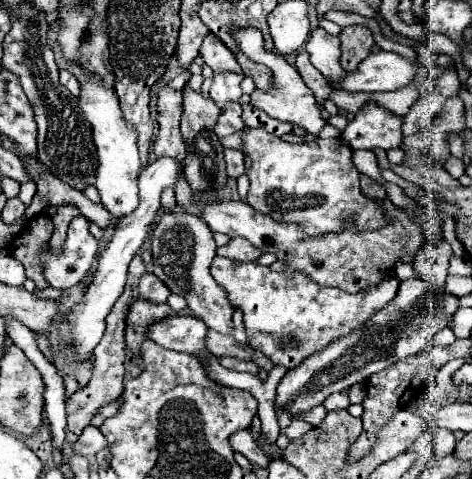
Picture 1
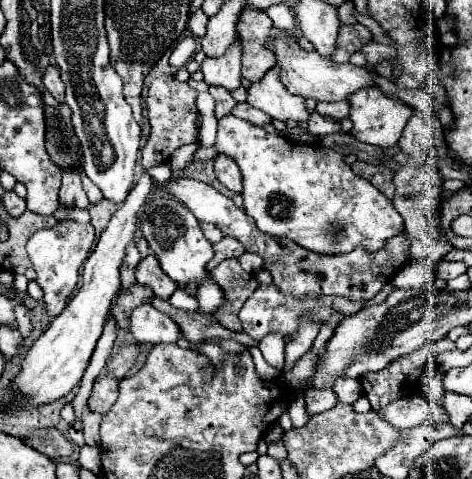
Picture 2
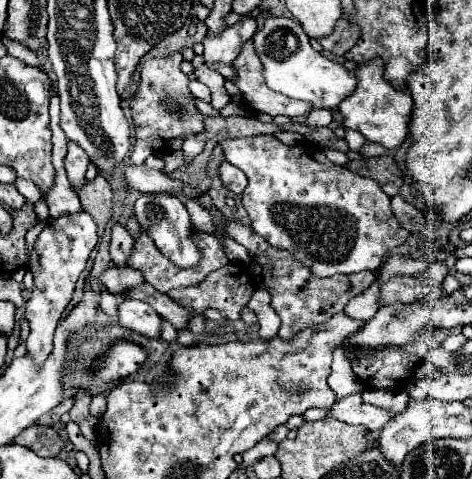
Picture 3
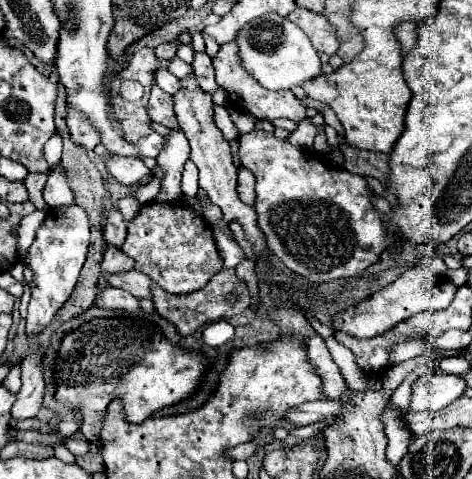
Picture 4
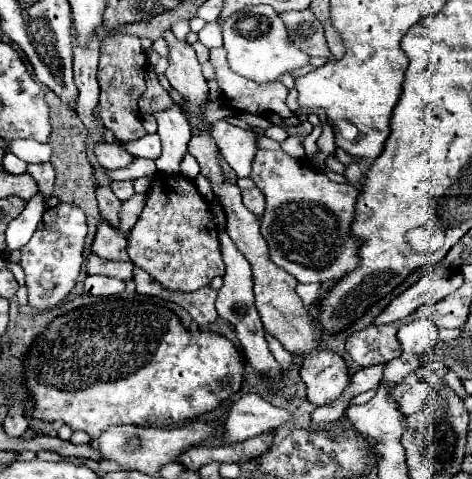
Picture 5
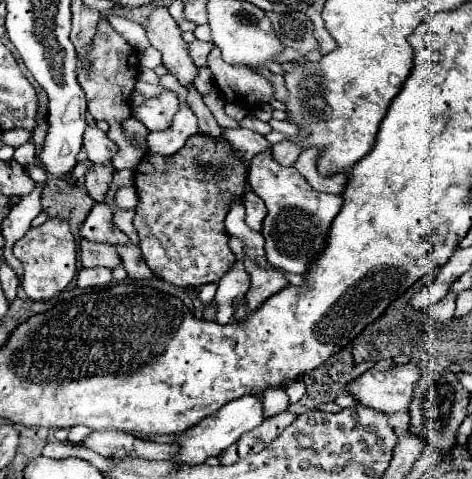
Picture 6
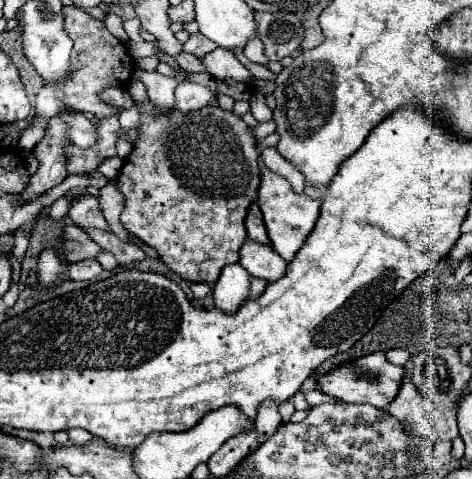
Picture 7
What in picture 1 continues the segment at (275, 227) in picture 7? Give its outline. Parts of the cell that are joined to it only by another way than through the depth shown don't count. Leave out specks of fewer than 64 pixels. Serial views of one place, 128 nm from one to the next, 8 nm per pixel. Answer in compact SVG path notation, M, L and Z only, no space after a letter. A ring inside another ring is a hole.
M244 128L240 150L250 154L252 160L246 202L276 222L298 224L312 238L342 232L348 222L358 230L378 230L392 224L392 218L386 216L379 204L360 192L358 170L350 158L352 148L338 138L288 144L262 128Z

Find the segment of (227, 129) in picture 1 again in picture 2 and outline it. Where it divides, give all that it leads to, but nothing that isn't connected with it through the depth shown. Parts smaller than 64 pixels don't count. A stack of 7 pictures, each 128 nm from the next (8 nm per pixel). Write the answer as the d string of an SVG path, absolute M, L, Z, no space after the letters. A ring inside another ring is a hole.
M210 86L208 92L210 92L210 94L214 96L214 100L216 100L216 118L230 114L230 110L236 106L236 100L232 98L232 94L230 94L228 90L224 90L224 88L216 88L216 86Z

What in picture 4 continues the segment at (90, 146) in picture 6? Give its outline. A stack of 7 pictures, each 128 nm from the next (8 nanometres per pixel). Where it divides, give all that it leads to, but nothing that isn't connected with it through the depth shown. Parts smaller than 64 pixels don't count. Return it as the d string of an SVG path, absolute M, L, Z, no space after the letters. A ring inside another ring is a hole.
M108 156L104 160L108 172L112 172L112 176L126 186L136 186L138 180L142 180L144 176L148 176L148 168L144 166L144 162L140 158L124 158L124 156Z

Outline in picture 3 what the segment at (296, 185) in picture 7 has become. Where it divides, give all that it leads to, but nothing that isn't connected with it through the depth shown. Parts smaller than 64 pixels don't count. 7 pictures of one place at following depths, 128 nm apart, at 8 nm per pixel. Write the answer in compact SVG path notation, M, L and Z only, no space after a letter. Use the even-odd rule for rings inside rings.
M314 108L308 116L306 116L306 126L308 128L322 128L322 126L328 126L332 122L332 112L330 110L318 110L318 108Z

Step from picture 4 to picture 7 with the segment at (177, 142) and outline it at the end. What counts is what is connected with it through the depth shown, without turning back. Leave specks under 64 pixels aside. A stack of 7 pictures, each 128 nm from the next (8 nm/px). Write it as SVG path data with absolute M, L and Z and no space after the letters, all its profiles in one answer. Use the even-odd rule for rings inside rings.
M134 70L134 80L140 80L146 86L146 92L150 96L150 100L162 108L168 110L174 106L174 90L178 86L178 78L166 78L162 74L148 72L148 70Z

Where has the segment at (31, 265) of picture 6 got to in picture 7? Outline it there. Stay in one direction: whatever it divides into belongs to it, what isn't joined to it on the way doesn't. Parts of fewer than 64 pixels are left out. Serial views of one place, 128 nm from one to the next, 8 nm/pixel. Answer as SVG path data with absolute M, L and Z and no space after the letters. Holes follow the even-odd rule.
M44 250L40 254L40 260L38 260L38 268L40 268L40 274L38 274L38 280L42 286L50 286L58 280L58 274L62 272L62 258L54 252L54 250Z

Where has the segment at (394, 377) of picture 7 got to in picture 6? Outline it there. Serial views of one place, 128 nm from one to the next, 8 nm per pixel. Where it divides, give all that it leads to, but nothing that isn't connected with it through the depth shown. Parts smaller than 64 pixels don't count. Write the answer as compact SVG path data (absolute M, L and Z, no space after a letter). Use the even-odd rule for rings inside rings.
M382 360L376 362L370 370L366 370L362 376L358 376L356 380L352 380L346 386L346 392L350 392L360 404L374 408L378 412L384 414L392 414L392 412L402 412L408 410L410 402L412 402L412 390L416 386L416 380L420 380L420 370L414 364L390 364L388 368L382 366Z

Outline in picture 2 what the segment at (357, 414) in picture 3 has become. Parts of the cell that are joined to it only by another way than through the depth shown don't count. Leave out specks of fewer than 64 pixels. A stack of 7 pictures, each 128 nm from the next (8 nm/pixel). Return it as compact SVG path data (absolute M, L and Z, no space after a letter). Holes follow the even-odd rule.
M410 396L410 398L402 398L396 400L392 404L388 404L386 408L378 410L378 414L394 428L412 428L416 424L422 424L424 420L428 420L430 416L434 420L438 420L440 416L444 416L442 410L434 410L428 406L428 402L422 396Z

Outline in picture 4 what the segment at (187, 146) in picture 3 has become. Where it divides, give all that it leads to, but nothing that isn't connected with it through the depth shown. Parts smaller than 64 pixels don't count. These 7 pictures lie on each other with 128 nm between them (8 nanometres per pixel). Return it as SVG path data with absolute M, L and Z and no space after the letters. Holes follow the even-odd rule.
M188 160L186 166L184 166L184 174L182 174L182 192L186 196L194 198L198 194L198 188L200 188L198 186L198 172L196 172L192 160Z

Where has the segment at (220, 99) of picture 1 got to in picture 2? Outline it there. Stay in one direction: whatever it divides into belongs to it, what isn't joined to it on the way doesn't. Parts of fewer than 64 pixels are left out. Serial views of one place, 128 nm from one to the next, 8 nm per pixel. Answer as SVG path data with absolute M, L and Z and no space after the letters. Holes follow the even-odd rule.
M236 34L236 40L228 46L224 56L204 58L204 62L202 62L204 82L222 86L226 90L236 90L240 86L240 78L242 78L240 56L242 56L242 46L240 46L240 36Z

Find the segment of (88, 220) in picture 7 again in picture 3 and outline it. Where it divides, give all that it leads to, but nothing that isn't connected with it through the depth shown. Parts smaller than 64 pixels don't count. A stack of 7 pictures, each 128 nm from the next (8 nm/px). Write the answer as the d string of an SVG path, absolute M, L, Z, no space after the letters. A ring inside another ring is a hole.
M110 266L106 268L102 274L100 274L100 282L112 292L116 294L118 298L128 298L124 294L124 290L128 288L134 288L138 284L144 282L144 276L140 270L132 268L132 266L124 266L124 268L118 268L118 266Z

